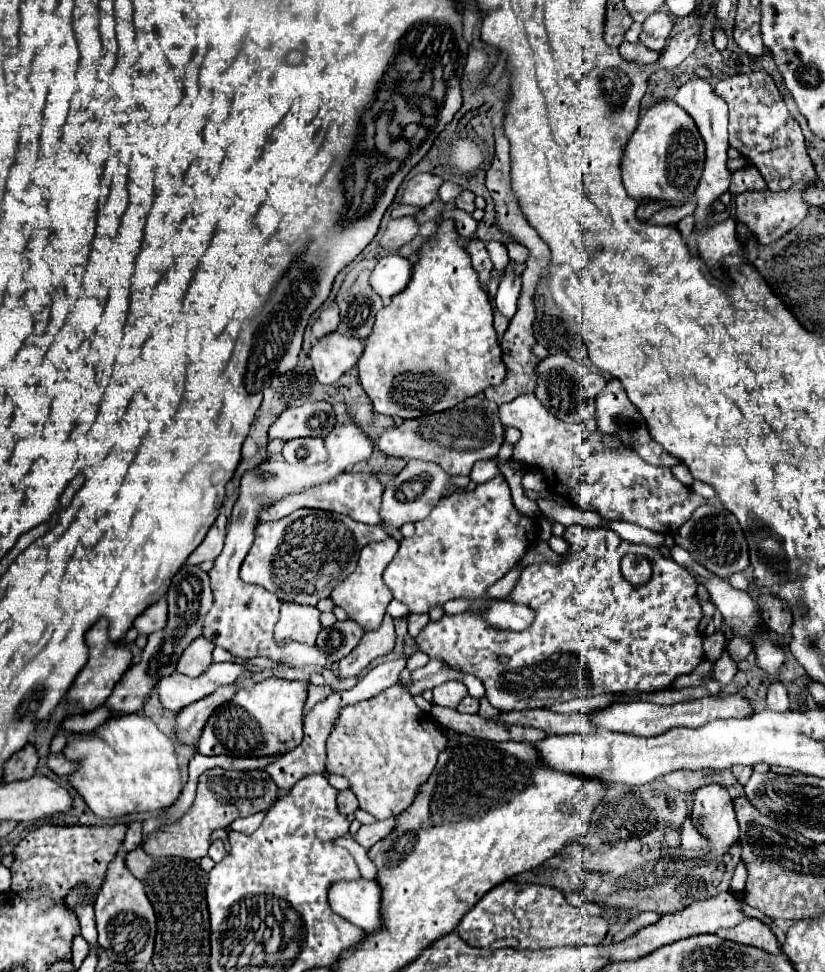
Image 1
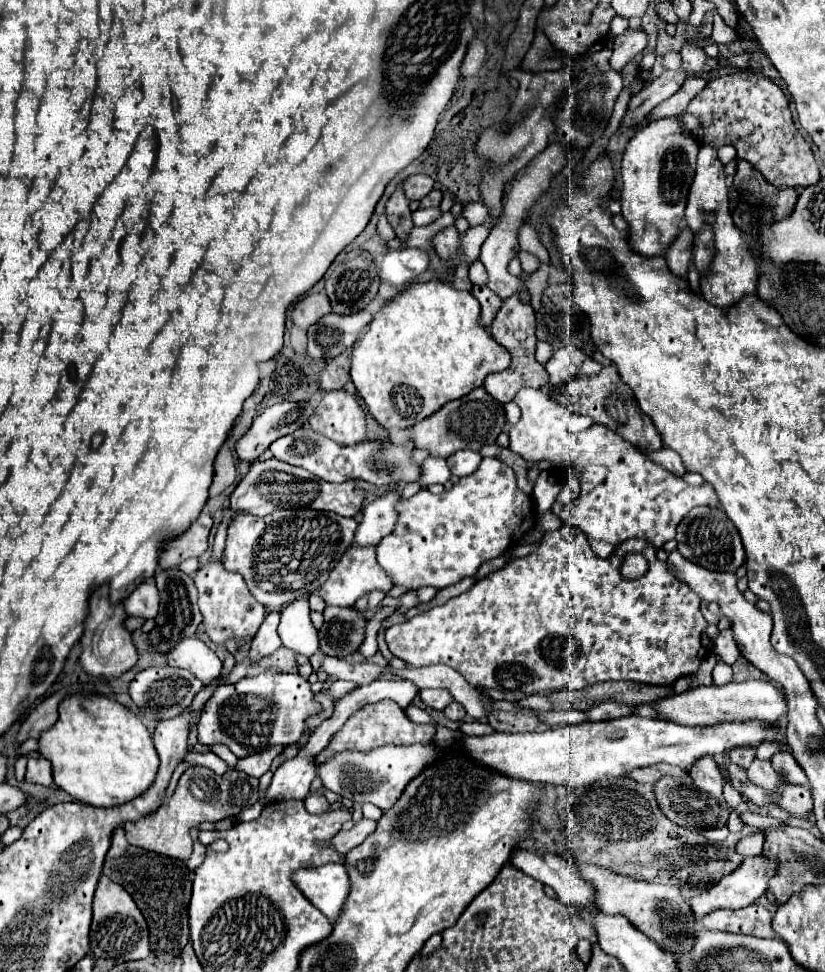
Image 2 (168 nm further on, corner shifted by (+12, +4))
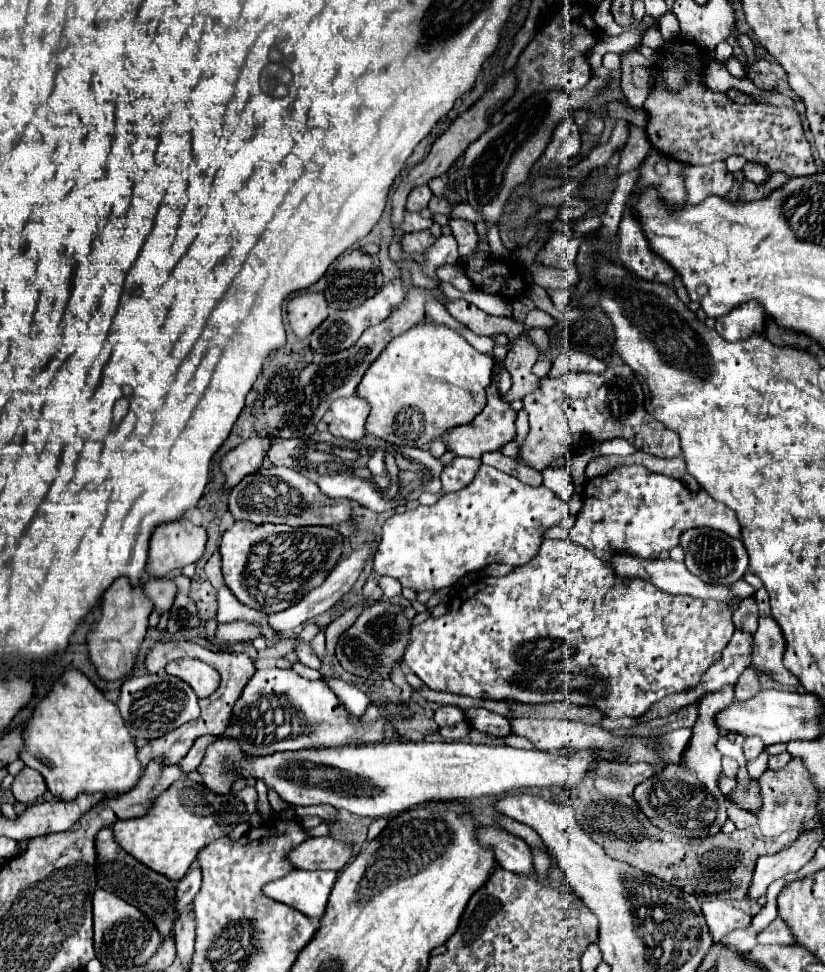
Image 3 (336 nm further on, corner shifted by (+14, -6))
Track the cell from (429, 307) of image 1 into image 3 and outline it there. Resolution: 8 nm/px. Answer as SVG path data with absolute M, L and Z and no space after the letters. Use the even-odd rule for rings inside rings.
M420 323L404 335L392 339L384 349L380 359L372 363L358 385L358 395L370 403L370 415L366 419L366 433L376 435L388 443L400 447L430 447L432 439L444 435L446 431L470 423L486 405L486 387L492 383L494 361L488 355L476 351L462 335L438 325Z

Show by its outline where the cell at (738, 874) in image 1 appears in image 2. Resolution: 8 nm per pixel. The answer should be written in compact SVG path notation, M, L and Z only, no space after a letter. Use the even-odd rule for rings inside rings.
M750 834L741 839L736 845L736 851L744 856L754 856L762 853L764 836L761 834Z

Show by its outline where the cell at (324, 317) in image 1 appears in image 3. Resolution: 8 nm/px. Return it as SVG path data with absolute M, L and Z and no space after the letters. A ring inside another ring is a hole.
M300 293L288 301L288 321L298 337L308 337L328 317L322 293Z

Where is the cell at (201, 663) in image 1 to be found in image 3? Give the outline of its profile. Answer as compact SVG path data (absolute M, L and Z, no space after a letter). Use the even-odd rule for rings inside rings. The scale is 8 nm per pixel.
M176 659L166 665L166 673L184 679L200 699L220 687L220 673L200 659Z

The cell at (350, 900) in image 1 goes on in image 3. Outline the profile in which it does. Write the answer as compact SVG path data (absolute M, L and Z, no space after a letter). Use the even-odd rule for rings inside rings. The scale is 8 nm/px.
M292 869L288 875L270 881L262 887L264 895L290 905L306 917L322 917L330 891L336 881L336 871L302 871Z

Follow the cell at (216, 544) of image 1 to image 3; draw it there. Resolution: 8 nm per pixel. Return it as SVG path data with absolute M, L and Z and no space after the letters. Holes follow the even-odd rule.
M188 519L160 523L148 543L146 573L154 579L168 577L170 571L196 563L206 547L206 531Z

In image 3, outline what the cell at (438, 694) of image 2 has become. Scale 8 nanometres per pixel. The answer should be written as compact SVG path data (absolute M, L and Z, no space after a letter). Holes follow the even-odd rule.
M442 705L436 713L434 713L434 721L444 727L444 725L456 725L460 721L464 721L464 711L456 705Z

